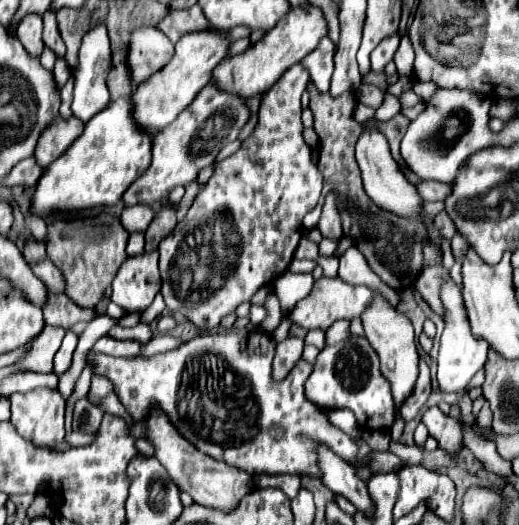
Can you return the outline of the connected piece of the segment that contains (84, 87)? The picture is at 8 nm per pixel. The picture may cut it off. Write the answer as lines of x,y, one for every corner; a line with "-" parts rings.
98,25
90,29
80,45
78,51
78,67
74,69
74,101
72,101
72,111
80,121
90,121
96,113
100,113
108,103
110,103
110,93
108,93
108,73
112,69
112,57
110,57
110,41
108,41
108,29
104,25

